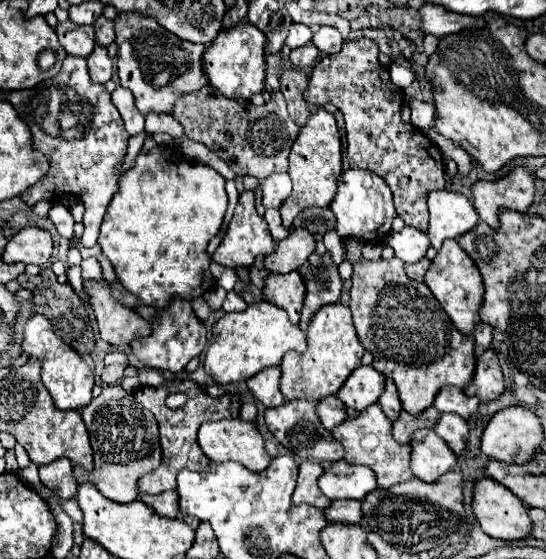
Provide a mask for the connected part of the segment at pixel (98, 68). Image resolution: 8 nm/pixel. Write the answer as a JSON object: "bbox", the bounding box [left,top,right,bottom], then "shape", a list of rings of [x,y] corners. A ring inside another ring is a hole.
{"bbox":[87,45,113,83],"shape":[[[97,45],[95,51],[87,57],[87,65],[89,65],[89,77],[93,83],[105,83],[111,79],[113,63],[111,63],[105,47]]]}

